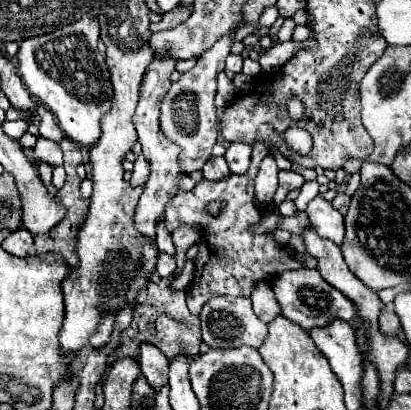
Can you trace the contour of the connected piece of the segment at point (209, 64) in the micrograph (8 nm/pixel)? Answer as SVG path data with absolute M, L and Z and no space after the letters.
M234 34L222 36L208 52L198 58L196 66L190 72L184 72L180 80L172 84L162 100L160 130L164 130L164 136L168 136L168 140L174 140L174 144L180 146L180 168L184 168L184 174L202 170L204 162L212 156L212 146L218 138L218 114L214 104L216 76L224 70L224 60L230 54L232 38Z

